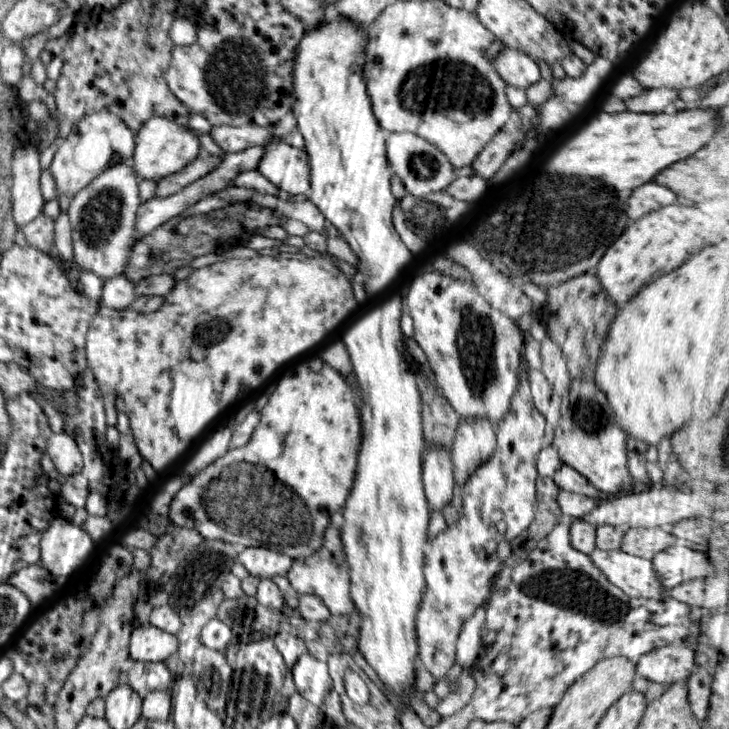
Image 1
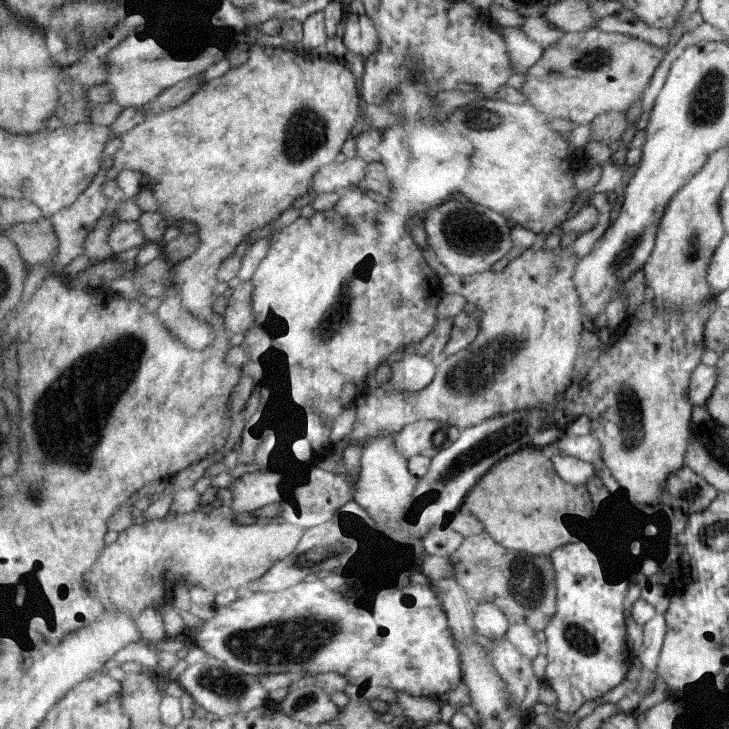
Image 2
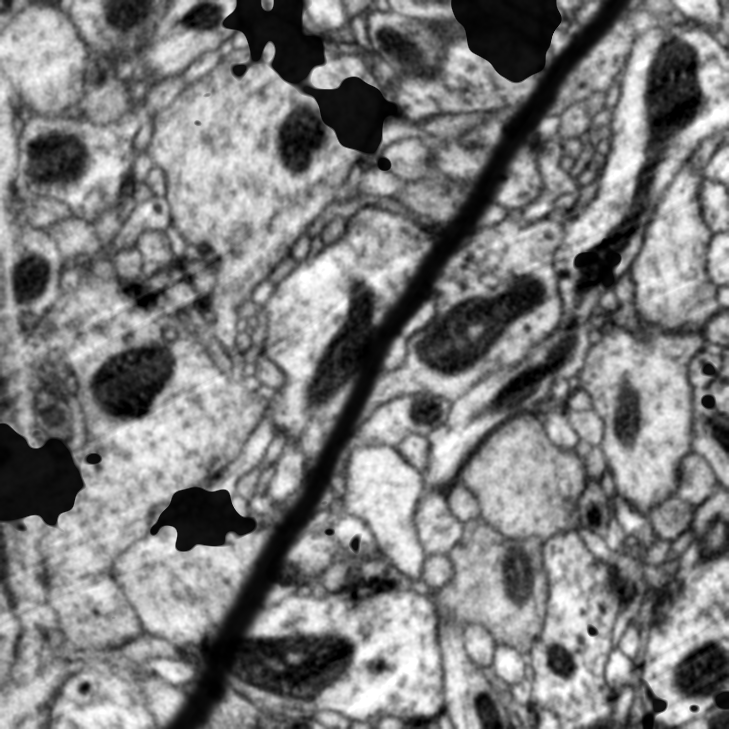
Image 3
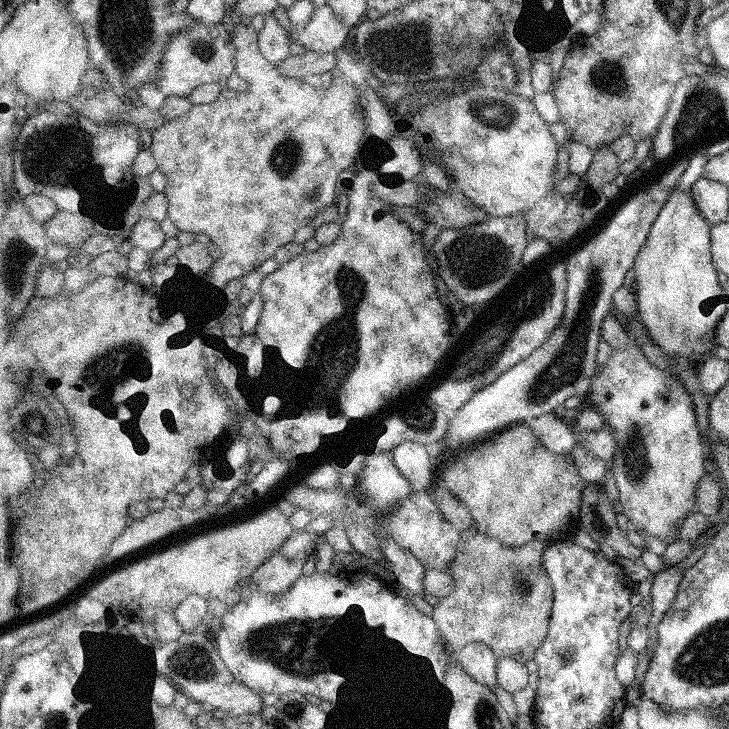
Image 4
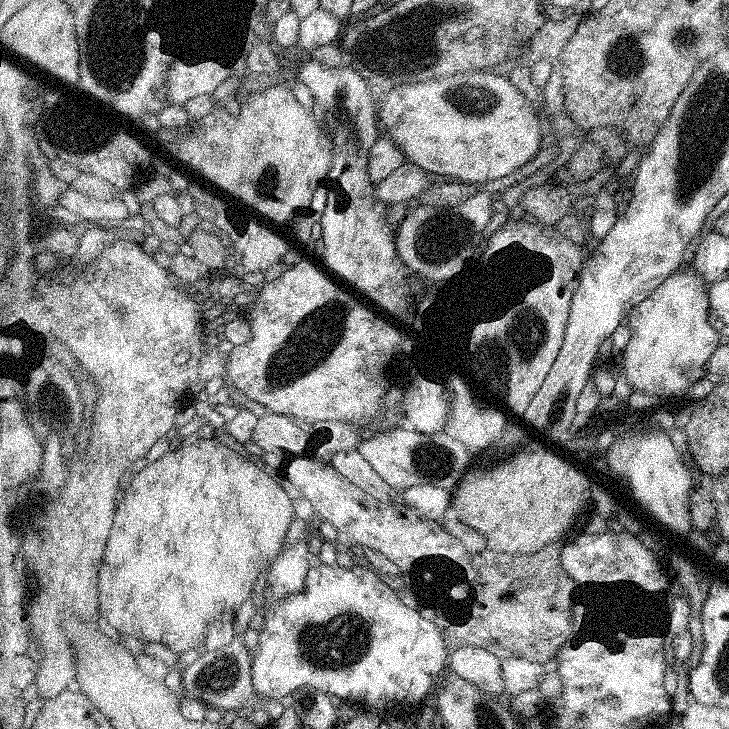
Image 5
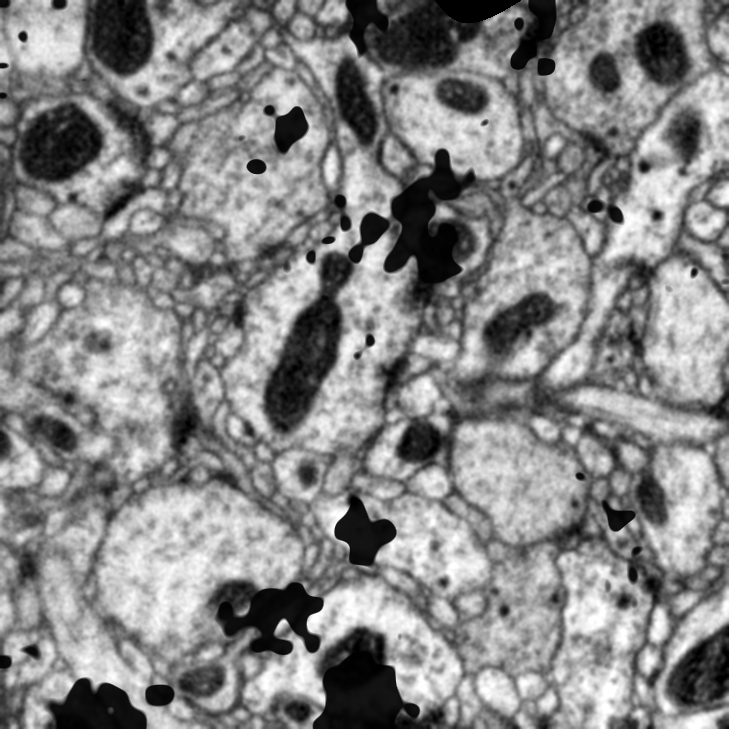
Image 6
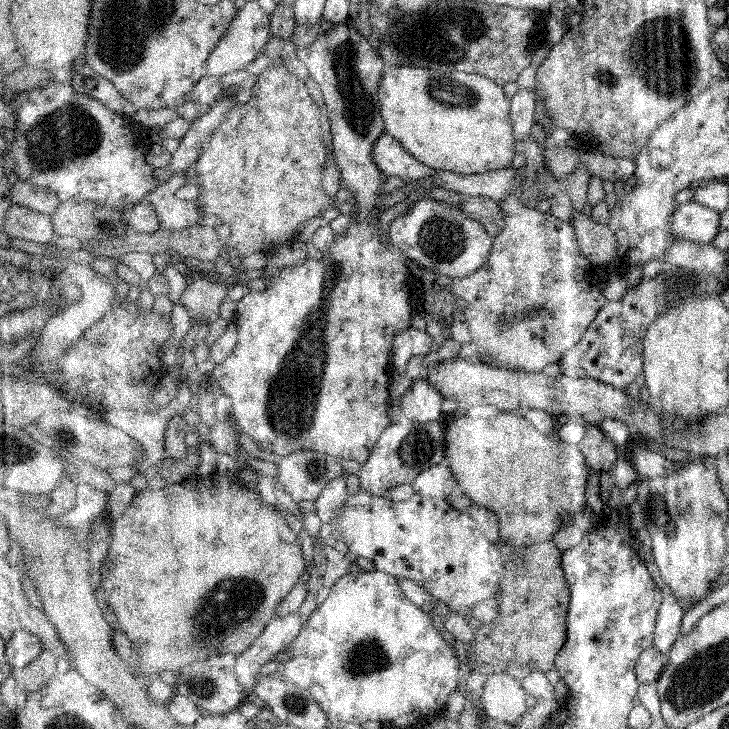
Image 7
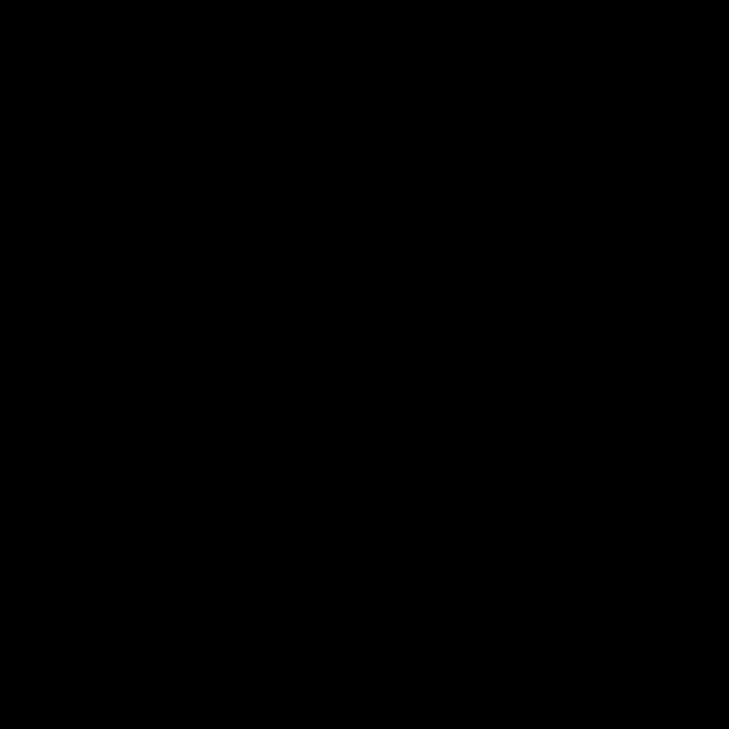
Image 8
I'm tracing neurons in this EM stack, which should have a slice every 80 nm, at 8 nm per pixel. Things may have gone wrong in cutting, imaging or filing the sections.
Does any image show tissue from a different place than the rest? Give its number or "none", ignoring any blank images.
1

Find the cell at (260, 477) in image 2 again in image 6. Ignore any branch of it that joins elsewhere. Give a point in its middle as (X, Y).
(301, 475)

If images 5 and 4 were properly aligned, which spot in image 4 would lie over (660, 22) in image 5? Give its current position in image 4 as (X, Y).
(644, 50)

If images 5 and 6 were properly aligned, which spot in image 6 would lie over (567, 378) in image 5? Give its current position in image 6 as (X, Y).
(585, 350)

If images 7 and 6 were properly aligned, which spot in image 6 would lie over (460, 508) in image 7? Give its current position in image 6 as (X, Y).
(460, 508)

